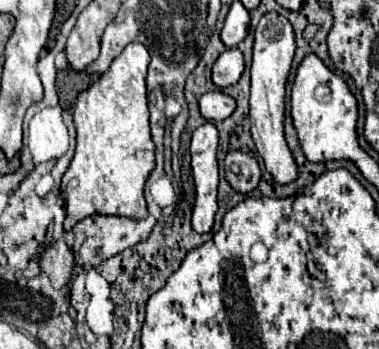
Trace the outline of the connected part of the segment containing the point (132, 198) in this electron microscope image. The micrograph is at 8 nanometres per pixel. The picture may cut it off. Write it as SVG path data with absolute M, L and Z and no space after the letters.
M131 42L109 66L107 72L101 74L97 82L93 82L87 90L83 90L73 108L73 122L77 128L77 146L75 156L61 178L61 198L65 200L65 230L71 230L79 220L93 214L115 214L133 220L141 220L147 216L147 204L143 196L143 186L149 174L155 168L155 146L149 132L149 110L147 110L147 94L145 94L145 76L149 66L149 52L143 44Z

